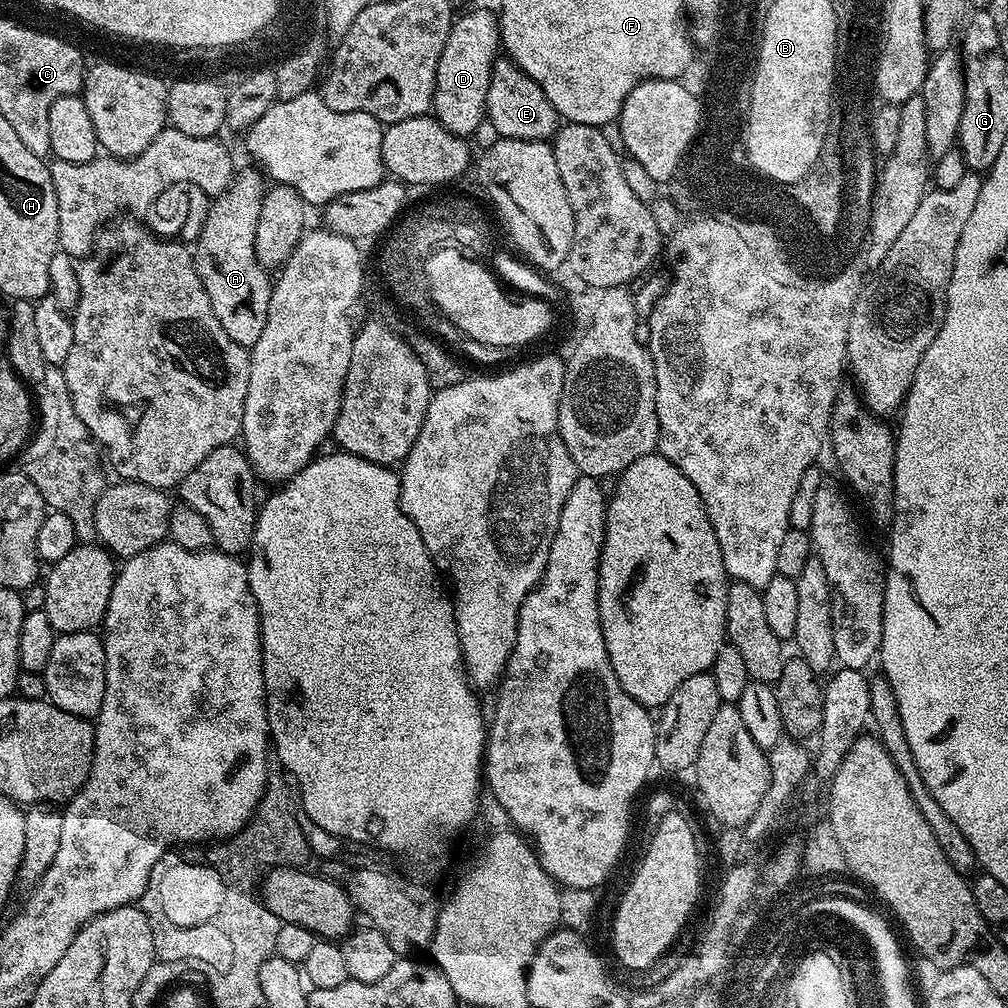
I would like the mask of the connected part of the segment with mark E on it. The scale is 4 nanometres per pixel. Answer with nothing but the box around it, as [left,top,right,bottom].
[486,58,562,141]

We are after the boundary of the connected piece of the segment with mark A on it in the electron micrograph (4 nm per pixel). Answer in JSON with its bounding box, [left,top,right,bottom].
[194,167,274,350]

